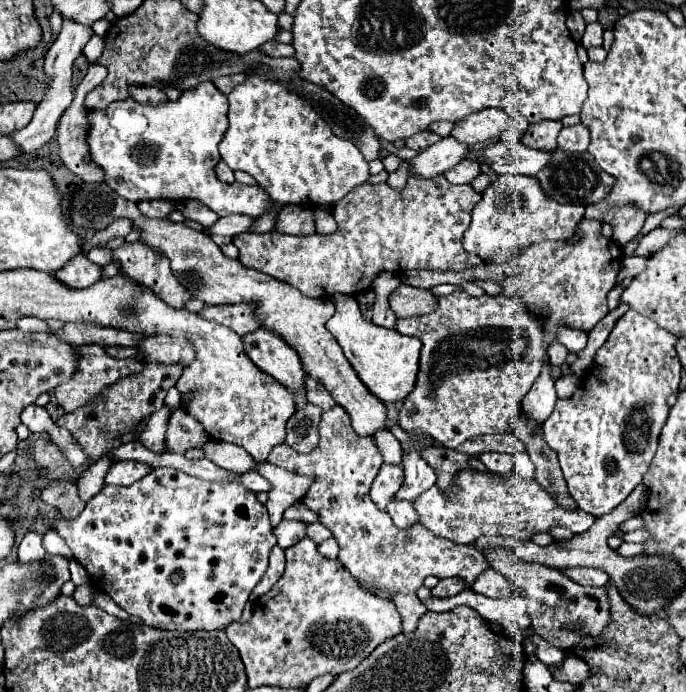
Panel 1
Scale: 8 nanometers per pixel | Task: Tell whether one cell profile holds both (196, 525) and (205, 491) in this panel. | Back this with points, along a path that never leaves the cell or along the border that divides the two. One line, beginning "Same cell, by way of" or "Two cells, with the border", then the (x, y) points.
Same cell, by way of (196, 513)

